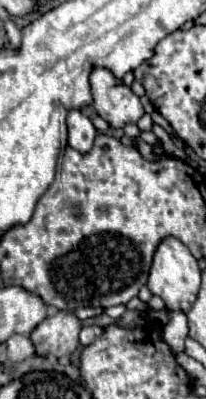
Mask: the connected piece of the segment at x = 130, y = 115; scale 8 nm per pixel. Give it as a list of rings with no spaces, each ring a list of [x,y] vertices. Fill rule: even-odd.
[[[92,67],[90,71],[92,105],[96,113],[106,119],[112,127],[124,127],[126,123],[136,123],[142,115],[142,103],[132,93],[128,85],[118,81],[112,71],[102,67]]]

